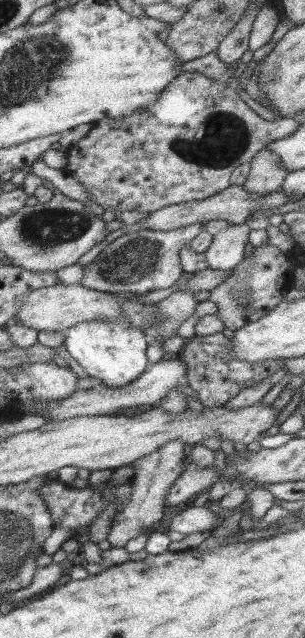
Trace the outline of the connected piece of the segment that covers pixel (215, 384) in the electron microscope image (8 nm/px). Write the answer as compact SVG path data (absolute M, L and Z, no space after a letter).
M223 333L208 336L194 335L185 340L179 353L180 360L187 367L187 375L184 377L187 386L198 393L199 401L206 408L216 410L222 407L228 400L236 397L244 388L254 386L264 381L269 376L284 369L282 358L268 360L268 362L240 362L232 358L233 340Z

